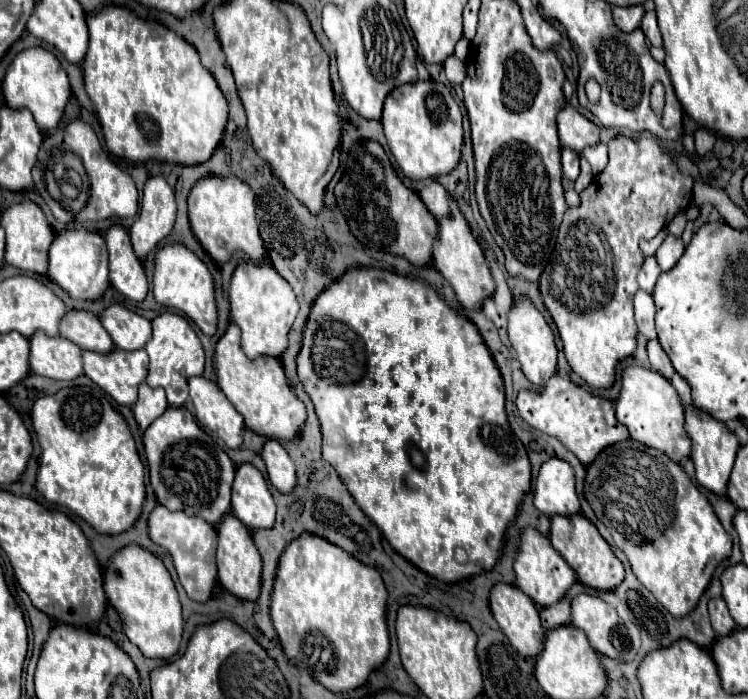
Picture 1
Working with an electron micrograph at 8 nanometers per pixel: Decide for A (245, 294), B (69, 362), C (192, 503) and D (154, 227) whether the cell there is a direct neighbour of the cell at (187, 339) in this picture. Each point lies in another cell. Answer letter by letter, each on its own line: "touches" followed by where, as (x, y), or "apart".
A: apart
B: apart
C: touches (176, 406)
D: apart

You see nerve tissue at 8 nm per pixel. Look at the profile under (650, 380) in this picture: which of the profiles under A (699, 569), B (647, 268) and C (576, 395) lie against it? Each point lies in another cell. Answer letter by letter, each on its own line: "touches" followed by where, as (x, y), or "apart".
A: touches (655, 448)
B: apart
C: touches (620, 422)

